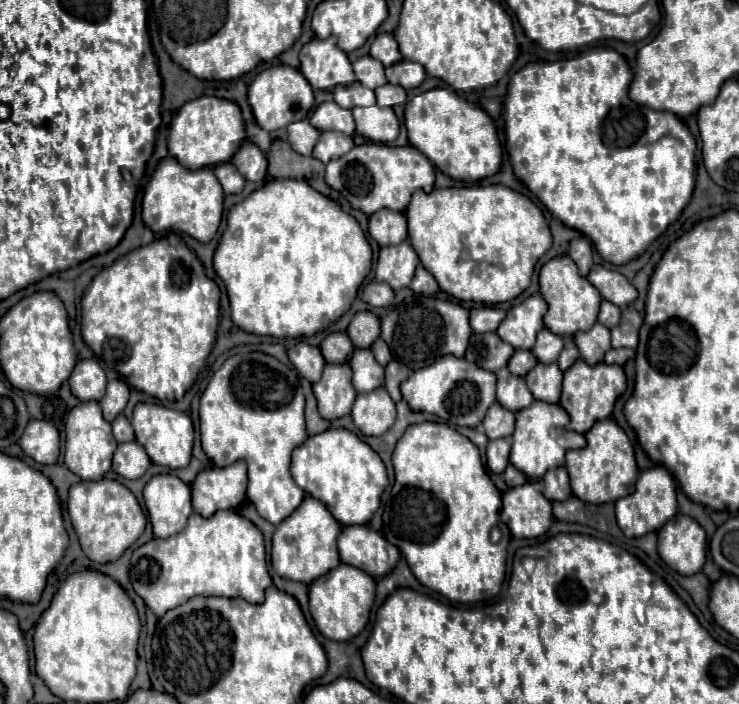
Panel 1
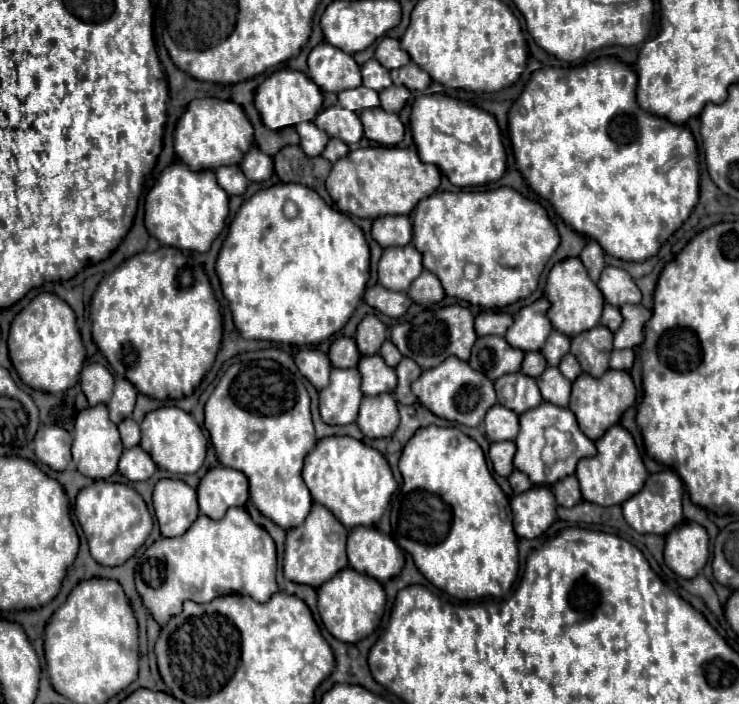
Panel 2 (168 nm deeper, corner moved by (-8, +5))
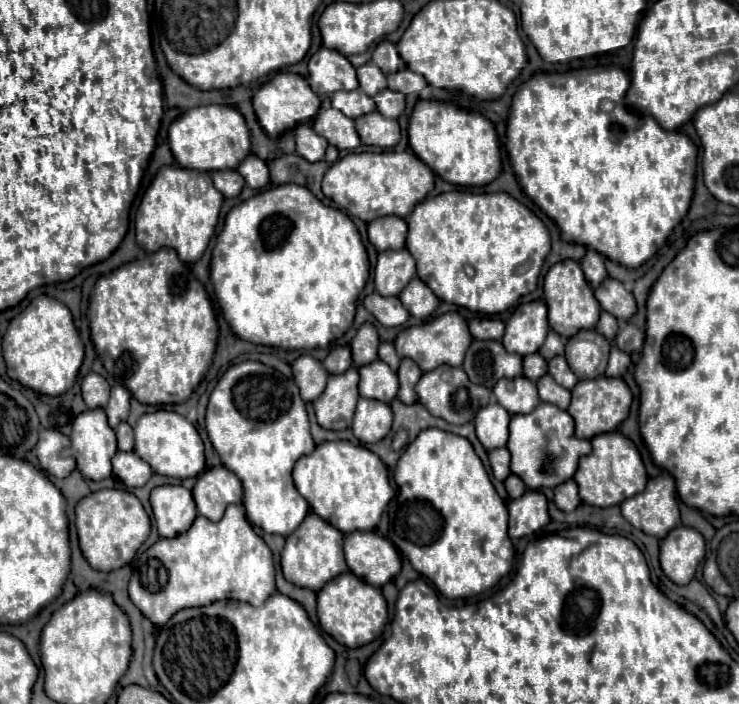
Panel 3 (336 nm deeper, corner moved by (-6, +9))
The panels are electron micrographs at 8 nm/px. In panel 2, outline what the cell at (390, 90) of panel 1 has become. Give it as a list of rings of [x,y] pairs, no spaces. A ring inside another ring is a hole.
[[[390,86],[380,92],[380,106],[388,112],[400,112],[406,100],[410,98],[410,90],[404,86]]]

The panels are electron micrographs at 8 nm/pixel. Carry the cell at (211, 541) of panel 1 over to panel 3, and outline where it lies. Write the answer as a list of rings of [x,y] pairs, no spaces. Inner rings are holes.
[[[230,504],[220,522],[198,516],[188,532],[176,538],[160,538],[140,554],[128,584],[134,606],[158,628],[184,608],[200,608],[216,600],[240,600],[260,606],[274,592],[272,552],[252,530],[244,508],[238,504]]]

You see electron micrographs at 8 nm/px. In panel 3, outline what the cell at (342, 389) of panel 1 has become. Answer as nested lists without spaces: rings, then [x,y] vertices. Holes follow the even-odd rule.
[[[350,368],[346,374],[328,376],[324,394],[314,400],[316,420],[326,430],[346,430],[352,424],[352,416],[358,402],[358,370]]]

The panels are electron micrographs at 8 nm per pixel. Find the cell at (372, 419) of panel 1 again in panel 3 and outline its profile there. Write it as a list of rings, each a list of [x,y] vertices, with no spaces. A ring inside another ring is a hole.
[[[360,398],[352,422],[352,432],[362,444],[380,442],[392,426],[392,410],[388,404],[378,400]]]

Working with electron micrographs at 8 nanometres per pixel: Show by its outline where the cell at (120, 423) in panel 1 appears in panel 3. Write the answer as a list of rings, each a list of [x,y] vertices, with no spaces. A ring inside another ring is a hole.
[[[122,422],[122,426],[116,428],[116,438],[118,438],[118,450],[130,452],[134,448],[134,432],[128,422]]]

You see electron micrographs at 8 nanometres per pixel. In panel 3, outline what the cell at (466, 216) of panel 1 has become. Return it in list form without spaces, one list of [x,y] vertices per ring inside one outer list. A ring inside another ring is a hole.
[[[448,192],[448,194],[442,194],[442,196],[436,196],[436,198],[428,198],[424,202],[420,202],[414,212],[410,214],[410,218],[406,218],[406,224],[408,224],[408,236],[406,236],[406,250],[414,256],[416,260],[416,270],[418,270],[418,278],[432,288],[432,292],[442,300],[442,302],[448,302],[448,304],[454,304],[454,306],[462,306],[462,308],[468,308],[476,314],[484,314],[484,316],[494,316],[494,314],[500,314],[504,310],[508,310],[512,304],[516,304],[522,296],[530,294],[536,290],[536,284],[538,284],[538,276],[540,276],[540,268],[544,264],[544,258],[548,256],[550,252],[550,234],[546,230],[546,226],[540,222],[540,218],[536,218],[526,206],[522,206],[520,202],[516,202],[510,194],[506,192],[496,192],[496,194],[472,194],[472,192]],[[470,264],[474,268],[474,276],[468,278],[464,274],[464,266]]]

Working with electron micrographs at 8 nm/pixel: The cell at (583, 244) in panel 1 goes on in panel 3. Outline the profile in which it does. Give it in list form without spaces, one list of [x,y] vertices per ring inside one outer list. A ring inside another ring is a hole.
[[[594,250],[586,252],[586,256],[580,262],[580,266],[582,266],[584,276],[586,276],[586,280],[590,282],[592,288],[598,288],[604,282],[604,278],[608,276],[606,268],[604,268],[604,258],[598,252],[594,252]]]

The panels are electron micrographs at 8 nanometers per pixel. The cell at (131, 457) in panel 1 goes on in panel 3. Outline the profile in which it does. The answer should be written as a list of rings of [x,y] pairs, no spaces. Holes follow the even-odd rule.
[[[116,452],[116,456],[112,458],[112,474],[120,478],[126,488],[138,488],[150,480],[152,468],[134,452]]]

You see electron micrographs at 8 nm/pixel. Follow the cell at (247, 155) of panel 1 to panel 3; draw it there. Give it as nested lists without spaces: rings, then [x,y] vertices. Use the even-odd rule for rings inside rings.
[[[250,154],[250,158],[246,158],[246,162],[242,162],[242,166],[238,166],[236,170],[242,174],[242,178],[246,180],[246,186],[252,190],[262,190],[270,182],[268,166],[256,154]]]

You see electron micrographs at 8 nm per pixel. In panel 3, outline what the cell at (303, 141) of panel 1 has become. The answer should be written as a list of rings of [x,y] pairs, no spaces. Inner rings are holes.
[[[306,124],[296,128],[296,154],[302,156],[308,162],[320,162],[324,160],[324,152],[328,148],[328,142],[314,134],[314,130]]]

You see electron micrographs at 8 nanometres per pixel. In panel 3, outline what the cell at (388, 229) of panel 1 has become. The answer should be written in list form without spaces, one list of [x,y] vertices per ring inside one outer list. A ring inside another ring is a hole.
[[[384,216],[376,218],[368,224],[368,240],[370,244],[382,250],[402,250],[406,242],[406,222],[398,216]]]

